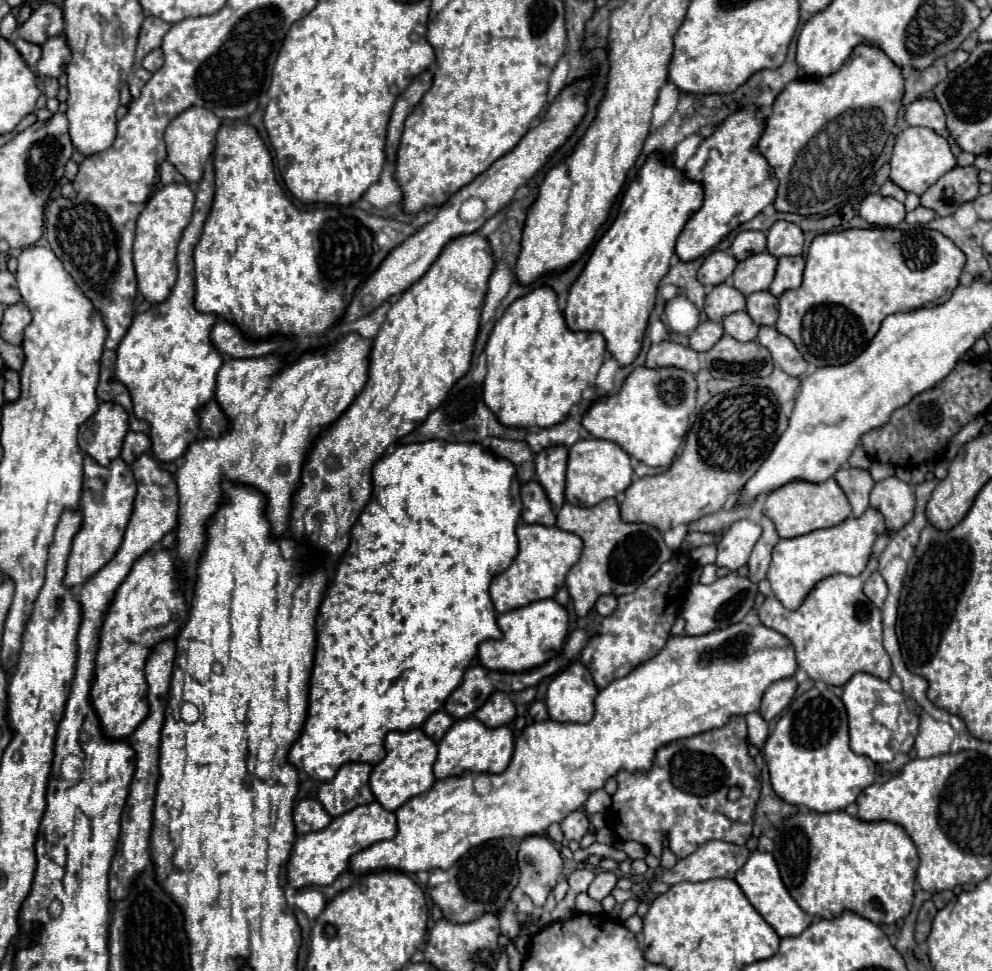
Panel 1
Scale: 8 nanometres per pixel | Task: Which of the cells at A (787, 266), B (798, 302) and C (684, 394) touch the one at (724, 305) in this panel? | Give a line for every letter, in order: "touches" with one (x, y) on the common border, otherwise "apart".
A: apart
B: apart
C: apart

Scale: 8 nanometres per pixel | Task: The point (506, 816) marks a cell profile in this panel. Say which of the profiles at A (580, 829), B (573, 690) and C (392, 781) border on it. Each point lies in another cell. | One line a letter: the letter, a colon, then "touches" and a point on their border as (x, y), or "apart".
A: touches (569, 814)
B: touches (579, 722)
C: touches (416, 795)

